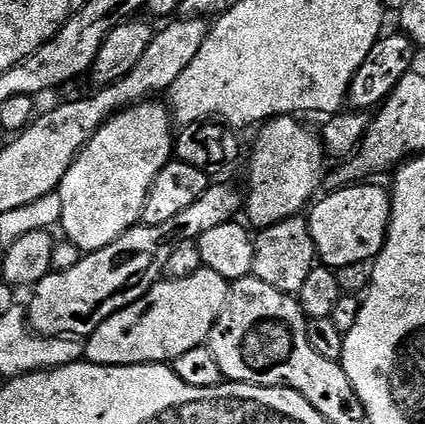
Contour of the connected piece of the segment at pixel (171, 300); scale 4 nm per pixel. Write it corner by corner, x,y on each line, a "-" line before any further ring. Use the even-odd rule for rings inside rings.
209,269
193,272
185,280
164,277
133,304
109,316
85,339
85,358
95,366
150,366
171,364
189,348
204,345
221,308
225,308
228,279

